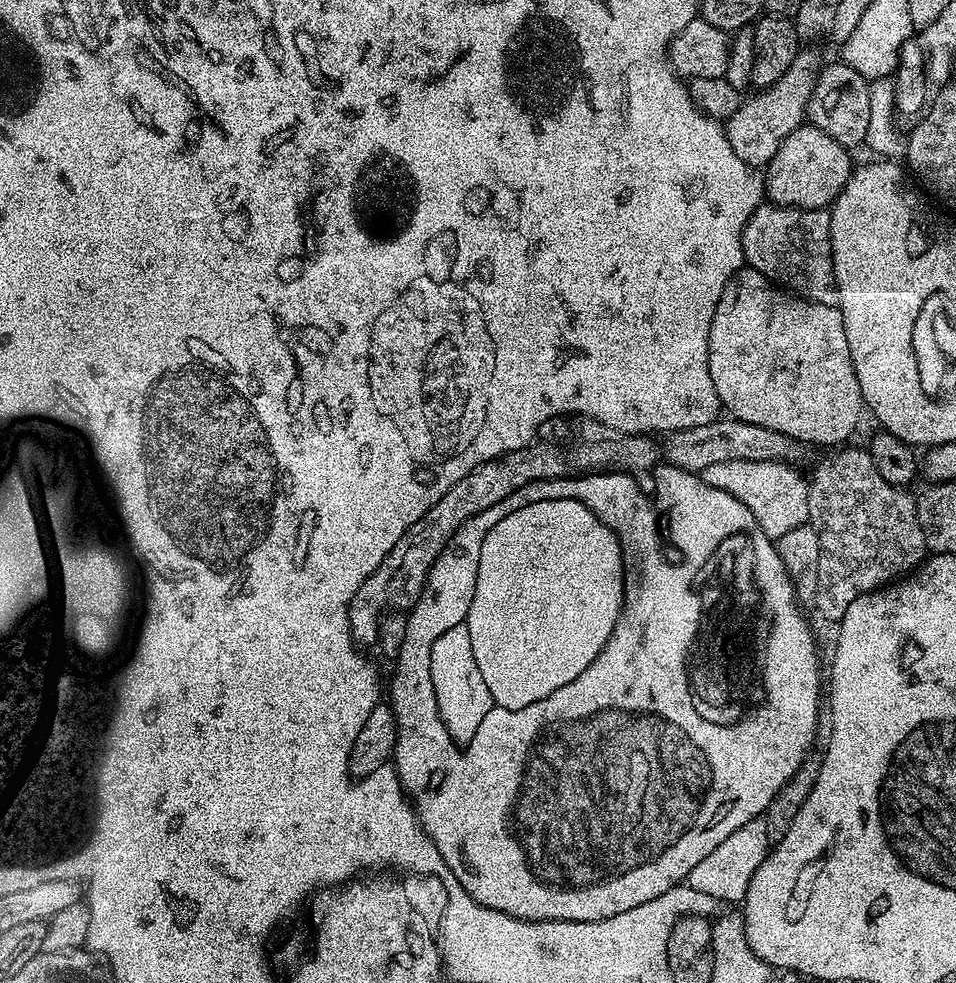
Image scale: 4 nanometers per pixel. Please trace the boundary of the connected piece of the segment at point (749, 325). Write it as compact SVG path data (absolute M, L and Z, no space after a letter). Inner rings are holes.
M745 266L745 267L743 267L743 268L739 268L739 270L737 270L737 271L736 271L736 272L735 272L735 273L734 273L734 274L733 274L733 276L732 276L732 277L730 277L730 278L729 278L729 280L728 280L728 281L727 281L727 282L726 282L726 290L722 290L722 298L718 298L718 306L717 306L717 307L716 307L716 309L715 309L715 310L714 310L714 318L713 318L713 319L712 319L712 321L711 321L711 322L710 322L710 338L709 338L709 339L708 339L708 365L709 365L709 366L710 366L710 382L714 382L714 390L715 390L715 391L716 391L716 393L717 393L717 394L718 394L718 398L719 398L719 399L720 399L720 407L721 407L721 409L723 409L723 411L724 411L724 412L725 412L725 413L727 413L727 415L728 415L728 416L729 416L729 417L731 417L731 419L734 419L734 420L741 420L741 421L742 421L742 422L750 422L750 423L751 423L751 424L753 424L753 425L754 425L754 426L762 426L762 427L763 427L763 428L765 428L765 429L766 429L766 430L778 430L778 434L786 434L786 435L787 435L787 436L789 436L789 437L790 437L790 438L794 438L794 439L795 439L795 440L801 440L801 441L802 441L802 442L803 442L803 443L804 443L804 445L805 445L805 446L812 446L812 444L840 444L840 443L841 443L841 444L840 444L840 445L843 445L843 444L844 444L844 443L845 443L845 442L848 442L848 441L844 441L844 442L843 442L843 440L848 440L848 439L850 439L850 438L851 438L851 436L852 436L852 431L854 431L854 430L855 430L855 428L856 428L856 427L858 427L858 426L859 426L859 424L860 424L860 412L861 412L861 413L863 413L863 412L864 412L864 411L865 411L865 407L864 407L864 399L863 399L863 398L862 398L862 390L861 390L861 389L860 389L860 387L859 387L859 386L858 386L858 374L854 374L854 362L853 362L853 361L852 361L852 359L851 359L851 358L850 358L850 342L846 342L846 326L845 326L845 325L844 325L844 323L843 323L843 322L842 322L842 314L841 314L841 313L840 313L840 310L839 310L839 307L837 307L837 306L826 306L826 305L825 305L825 304L816 304L816 303L815 303L815 302L813 302L813 301L812 301L812 300L806 300L806 299L803 299L803 298L801 298L801 297L799 297L799 296L797 296L797 295L795 295L795 294L793 294L793 293L791 293L791 292L789 292L789 291L787 291L787 290L785 290L785 289L783 289L783 288L781 288L781 287L779 287L779 286L777 286L777 285L775 285L775 284L773 284L773 283L772 283L772 281L771 281L771 280L767 280L767 279L766 279L766 278L765 278L765 276L763 276L763 275L762 275L762 274L758 274L758 270L754 270L754 269L753 269L753 268L749 268L749 267L747 267L747 266Z

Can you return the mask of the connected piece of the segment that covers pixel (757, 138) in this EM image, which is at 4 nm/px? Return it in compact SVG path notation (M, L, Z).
M797 51L790 70L786 70L781 80L769 88L757 91L753 100L745 99L724 124L724 133L734 154L738 154L738 158L742 158L742 162L746 162L753 170L768 165L782 142L805 123L810 94L814 90L814 82L820 77L822 59L816 52L804 51Z

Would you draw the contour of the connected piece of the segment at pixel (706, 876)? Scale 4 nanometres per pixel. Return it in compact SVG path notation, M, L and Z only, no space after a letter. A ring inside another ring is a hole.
M763 817L752 819L744 826L738 826L734 834L727 836L711 854L706 854L694 870L690 870L686 883L694 890L699 890L702 894L710 894L717 902L728 903L732 906L735 902L743 901L750 886L750 880L754 876L754 871L762 864L771 849L772 841L766 832L766 822Z

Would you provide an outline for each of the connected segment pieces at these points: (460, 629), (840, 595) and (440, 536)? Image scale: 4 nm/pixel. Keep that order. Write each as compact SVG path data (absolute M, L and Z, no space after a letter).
M467 623L446 630L442 637L434 642L430 674L434 683L435 700L438 707L443 709L448 727L452 728L452 732L459 736L460 740L467 740L472 731L478 728L478 722L490 707L489 690L482 674L479 673L477 659L474 658Z
M845 447L843 450L845 452L840 452L837 456L832 456L829 458L825 464L820 465L816 473L813 476L810 476L808 480L808 523L812 525L812 529L816 531L818 534L818 538L820 539L820 557L818 558L818 582L816 583L816 598L814 601L814 608L817 608L818 611L821 612L822 615L825 616L826 619L832 620L832 622L839 622L840 619L846 614L846 609L850 607L850 602L854 602L854 598L858 598L862 594L866 594L867 592L874 592L880 589L883 589L884 585L895 581L897 578L903 577L905 574L911 573L913 570L920 567L922 561L926 556L926 549L924 547L924 539L922 538L922 526L918 526L918 514L916 513L916 496L909 491L908 488L896 488L890 482L886 482L886 478L882 478L882 474L878 474L878 466L874 466L874 458L866 451L863 447L860 448L848 448Z
M620 434L611 440L604 436L601 440L584 440L581 444L572 444L563 448L560 444L540 444L533 442L525 448L506 452L503 456L494 458L482 466L478 466L466 478L454 482L450 490L382 558L378 570L362 582L362 586L354 594L348 607L348 621L352 631L352 640L357 646L372 644L380 636L380 619L387 608L404 608L410 610L418 602L422 590L426 586L426 578L442 550L446 550L446 542L454 538L458 526L474 514L485 512L490 506L510 498L518 490L540 480L558 480L561 478L576 478L581 474L603 474L606 472L627 472L629 474L651 473L661 463L662 448L655 444L648 434Z

